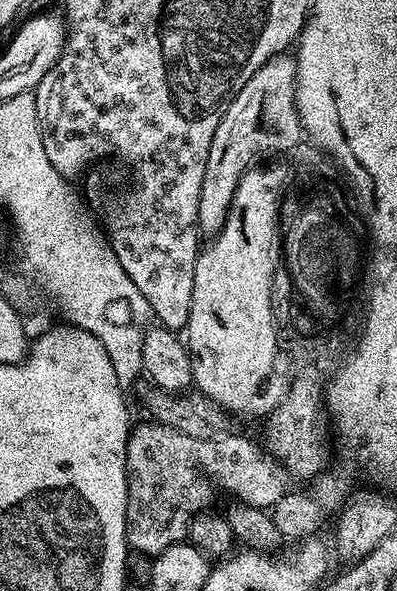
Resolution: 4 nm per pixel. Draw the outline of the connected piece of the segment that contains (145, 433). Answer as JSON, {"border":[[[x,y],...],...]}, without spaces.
{"border":[[[136,422],[127,436],[127,541],[132,552],[154,557],[174,543],[184,542],[195,515],[212,506],[218,483],[221,490],[228,491],[228,496],[264,509],[274,508],[288,494],[288,468],[269,454],[266,446],[258,447],[249,436],[227,433],[217,439],[198,439],[177,433],[177,429],[164,423],[146,422]]]}

